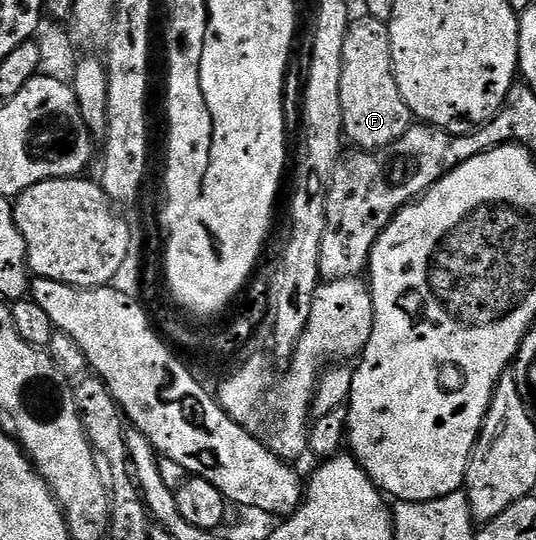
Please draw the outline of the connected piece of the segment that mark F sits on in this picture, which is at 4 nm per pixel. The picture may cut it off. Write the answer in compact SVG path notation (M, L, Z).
M361 16L348 27L346 48L342 48L342 116L345 139L369 152L394 144L414 124L412 109L398 92L387 22Z

